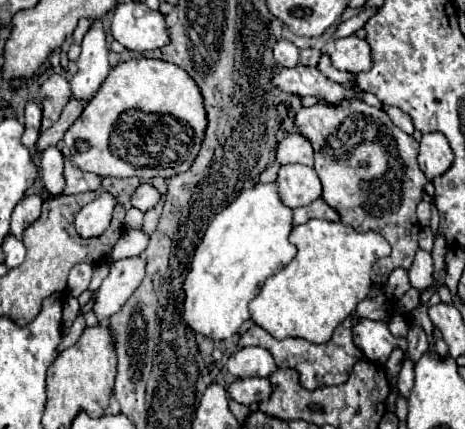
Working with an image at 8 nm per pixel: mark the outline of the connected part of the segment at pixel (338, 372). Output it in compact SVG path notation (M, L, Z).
M355 316L343 320L329 342L325 344L313 344L313 342L307 342L303 338L285 338L285 340L275 340L269 332L265 332L261 326L253 326L251 330L247 330L241 338L239 338L239 348L245 348L245 346L261 346L265 350L271 352L271 356L275 358L277 366L279 368L293 368L301 374L301 384L307 388L307 390L315 390L319 386L335 386L335 384L343 384L351 370L353 370L353 364L363 358L361 350L353 344L353 334L351 334L351 326L357 322Z

